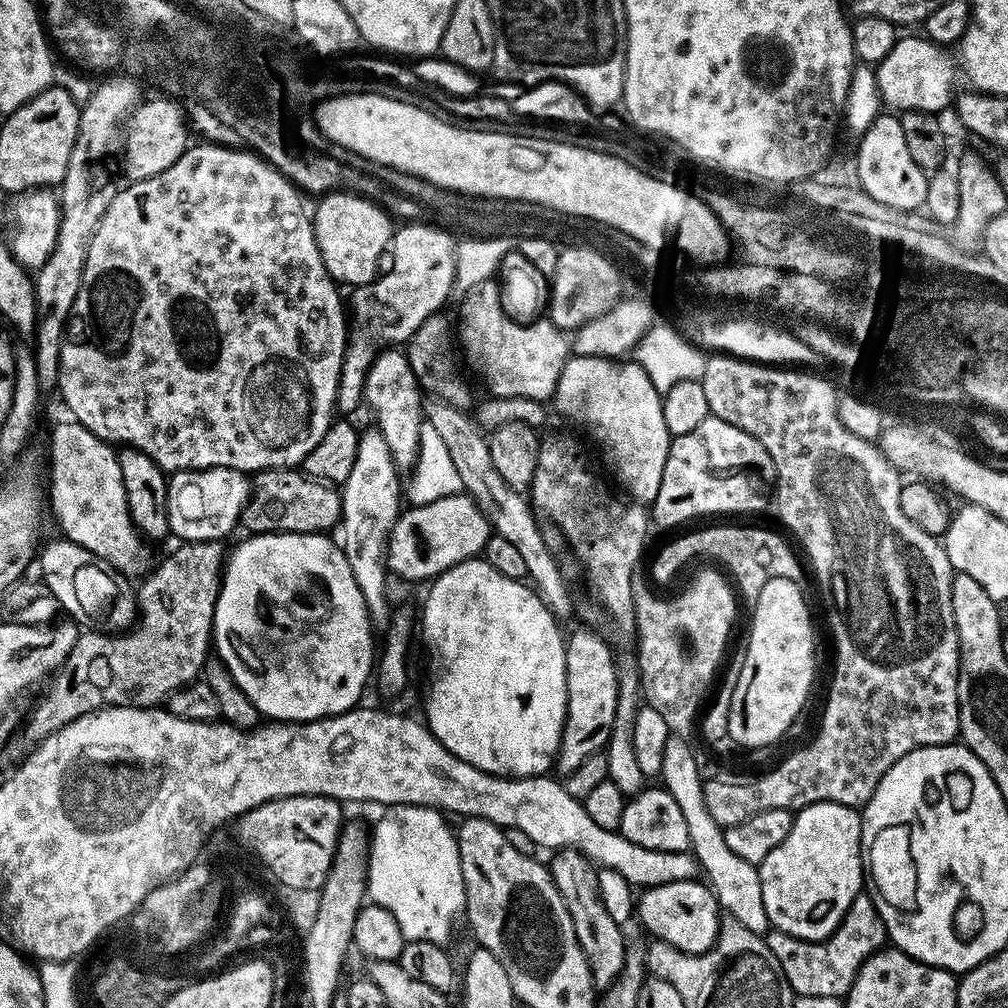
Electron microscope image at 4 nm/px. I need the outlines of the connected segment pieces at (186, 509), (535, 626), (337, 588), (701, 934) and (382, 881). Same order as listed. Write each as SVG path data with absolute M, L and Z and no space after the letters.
M191 468L188 472L174 472L167 477L168 493L166 494L166 514L168 530L180 542L190 540L218 540L231 534L240 524L243 512L250 495L250 480L245 473L236 468Z
M477 558L474 560L467 560L462 562L458 566L454 566L450 570L446 570L441 576L436 577L431 581L430 587L432 588L428 592L428 597L424 600L424 616L422 612L422 624L424 620L424 640L428 643L428 648L432 651L432 681L428 684L428 717L426 717L426 723L428 729L436 735L438 742L446 750L450 750L450 754L454 754L458 758L462 758L462 762L466 762L470 766L474 766L478 770L488 772L492 776L506 776L509 778L519 778L521 776L543 776L553 767L556 759L556 753L560 751L560 739L562 738L562 730L564 729L564 719L566 718L566 658L564 657L564 645L566 643L565 637L560 637L561 625L557 619L552 615L551 609L540 598L539 595L527 583L511 580L506 578L502 574L498 574L498 570L494 570L494 566L490 566L488 561L483 558Z
M261 532L249 535L236 549L229 551L226 563L222 568L222 579L216 594L216 607L212 610L212 644L220 663L234 678L234 682L254 702L261 717L272 722L307 722L323 720L325 716L340 716L361 703L360 695L364 687L369 687L370 677L374 672L374 648L372 652L372 632L374 625L368 617L362 592L358 590L358 582L354 582L354 574L350 570L350 562L346 562L343 547L331 535L319 532L298 534L297 532Z
M699 879L675 880L643 889L638 896L638 918L657 941L676 948L682 954L700 956L716 945L722 923L722 909L707 883Z
M398 804L387 809L388 812L376 824L376 829L372 828L370 832L370 847L368 850L367 864L367 899L371 903L382 906L394 914L394 919L398 921L398 930L402 930L405 941L425 940L435 944L447 945L448 939L452 936L452 923L456 920L456 915L465 911L464 903L464 879L462 878L462 866L460 865L460 846L456 842L453 829L448 829L445 813L435 808L423 808L420 804Z

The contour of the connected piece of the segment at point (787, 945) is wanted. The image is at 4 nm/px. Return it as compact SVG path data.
M861 894L840 919L836 931L823 942L799 940L785 932L775 930L767 933L766 939L774 958L782 966L788 985L797 997L800 996L847 996L861 966L873 952L885 947L888 931L884 929L882 918L874 906L871 895Z

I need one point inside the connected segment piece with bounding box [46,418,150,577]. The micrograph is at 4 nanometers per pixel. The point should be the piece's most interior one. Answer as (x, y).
(88, 499)

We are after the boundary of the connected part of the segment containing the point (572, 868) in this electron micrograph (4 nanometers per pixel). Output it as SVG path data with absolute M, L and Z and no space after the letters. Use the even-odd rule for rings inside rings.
M564 848L555 851L548 869L552 881L566 903L574 924L575 937L578 938L580 949L583 950L587 964L590 966L591 978L597 991L606 992L619 977L625 960L626 939L622 936L623 929L612 920L601 900L597 884L597 867L587 856L575 848Z

